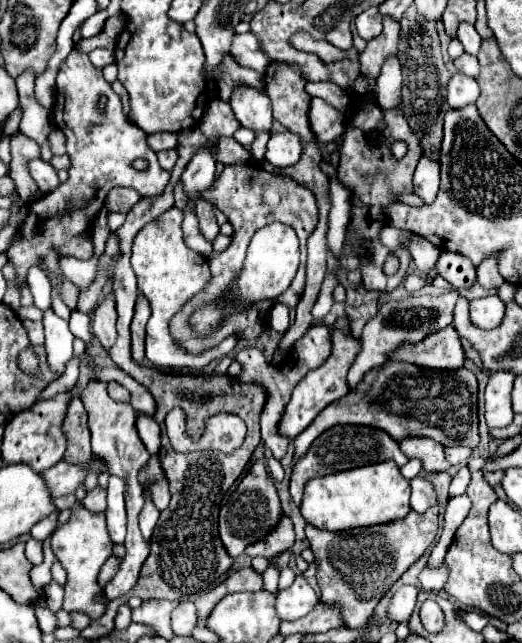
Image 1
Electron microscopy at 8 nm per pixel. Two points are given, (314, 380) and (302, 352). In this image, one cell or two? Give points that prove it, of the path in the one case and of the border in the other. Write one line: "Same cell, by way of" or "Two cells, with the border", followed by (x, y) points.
Two cells, with the border (292, 397), (292, 392), (298, 385), (298, 382), (310, 370), (315, 370), (318, 366), (322, 366), (328, 359), (328, 356), (330, 356), (331, 349)

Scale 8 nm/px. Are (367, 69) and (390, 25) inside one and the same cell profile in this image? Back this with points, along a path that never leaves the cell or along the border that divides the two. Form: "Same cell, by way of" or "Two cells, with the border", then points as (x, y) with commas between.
Same cell, by way of (383, 52)

